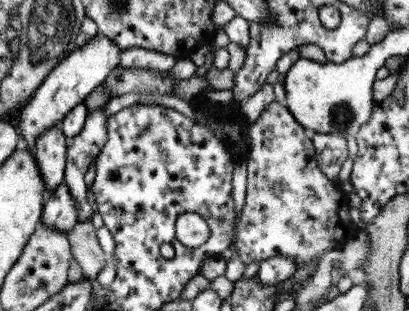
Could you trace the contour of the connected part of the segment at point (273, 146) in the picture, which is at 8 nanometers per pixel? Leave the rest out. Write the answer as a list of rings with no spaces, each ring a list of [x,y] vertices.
[[[273,101],[267,105],[267,108],[261,112],[259,118],[251,124],[249,124],[249,150],[247,150],[247,156],[245,158],[247,162],[247,186],[246,186],[246,197],[245,204],[239,216],[239,226],[237,227],[237,239],[235,239],[235,248],[237,250],[237,256],[241,259],[241,262],[245,266],[249,266],[251,262],[257,261],[262,262],[263,260],[272,257],[287,257],[292,259],[292,262],[299,269],[302,266],[307,266],[313,261],[316,261],[327,252],[342,249],[344,245],[351,241],[360,234],[361,229],[358,225],[351,221],[349,210],[349,193],[341,188],[339,182],[334,182],[329,177],[325,176],[325,173],[321,171],[321,167],[317,164],[317,157],[315,154],[315,147],[311,142],[308,132],[301,126],[300,122],[289,112],[286,106],[281,105],[281,102]]]

